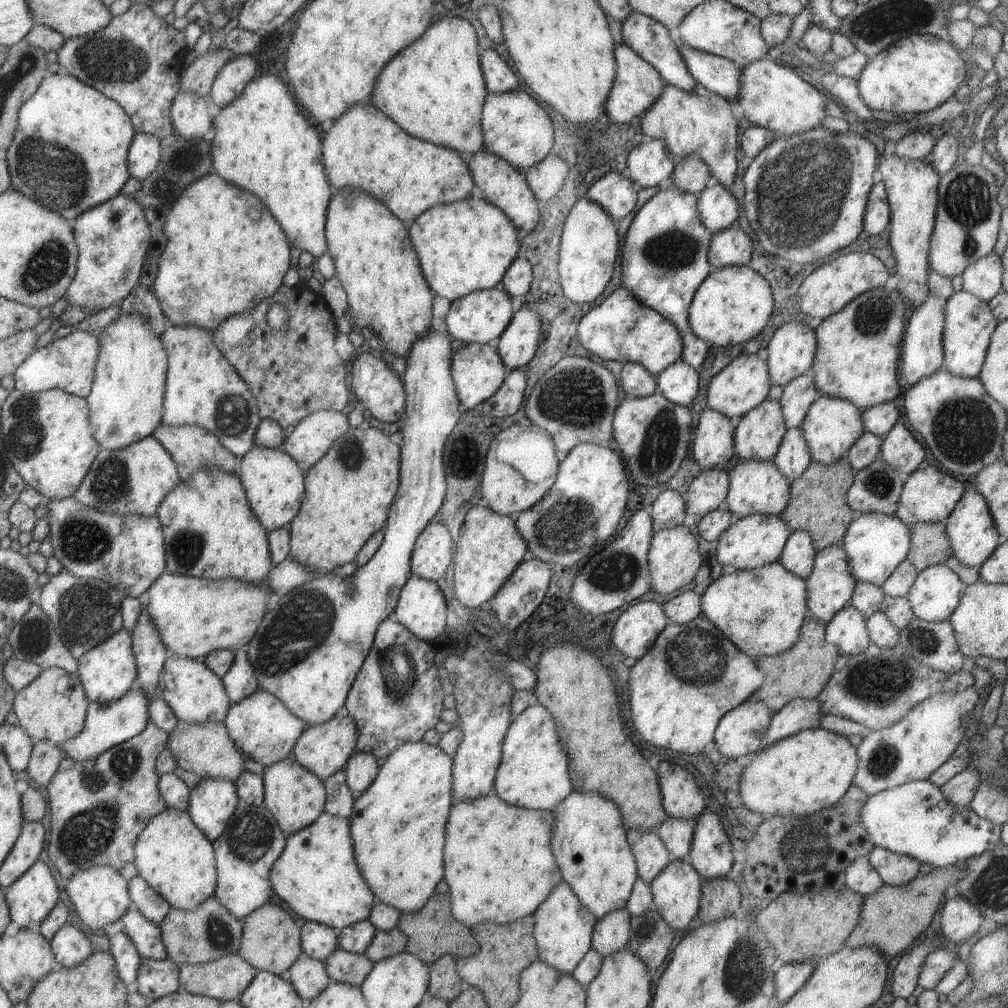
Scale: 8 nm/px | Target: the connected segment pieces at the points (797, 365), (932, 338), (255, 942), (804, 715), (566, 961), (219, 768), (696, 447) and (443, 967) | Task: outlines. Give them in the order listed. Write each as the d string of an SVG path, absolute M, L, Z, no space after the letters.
M804 317L790 320L777 328L766 345L766 363L772 385L783 386L796 376L809 372L816 351L816 336L804 321Z
M927 293L923 302L918 304L912 310L907 326L904 330L902 343L900 344L901 353L901 374L905 377L905 389L909 388L916 380L929 376L938 371L943 362L942 332L944 329L944 306L946 300L943 297L935 296L933 293Z
M267 902L247 913L241 922L242 935L237 953L258 971L281 974L293 964L295 957L301 952L300 927L281 907Z
M794 698L787 701L772 715L769 728L762 738L761 749L796 732L819 729L822 716L816 698Z
M561 880L532 912L533 938L538 950L538 960L558 971L569 973L590 949L590 938L596 918L575 896L567 882Z
M177 721L176 725L167 733L166 747L171 753L177 767L195 774L200 779L222 778L233 781L242 773L241 752L229 740L226 726L222 723L188 723Z
M705 407L695 427L691 454L703 469L717 469L734 455L734 428L728 416Z
M443 955L436 958L429 965L427 992L438 999L450 1003L464 984L456 971L456 961L452 956Z

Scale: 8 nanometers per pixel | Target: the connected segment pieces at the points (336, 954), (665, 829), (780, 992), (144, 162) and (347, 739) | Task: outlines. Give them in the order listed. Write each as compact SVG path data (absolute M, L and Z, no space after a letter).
M337 947L324 965L331 981L358 987L371 970L372 962L363 953L350 953Z
M667 815L655 828L671 860L687 860L695 826L695 817L688 819Z
M810 962L783 963L774 972L774 998L777 1002L789 1000L811 976L815 964Z
M134 133L126 156L129 176L140 182L155 170L161 154L160 140L156 136Z
M334 716L324 723L307 726L295 741L291 757L323 780L344 768L347 759L355 752L356 740L356 724L351 716Z

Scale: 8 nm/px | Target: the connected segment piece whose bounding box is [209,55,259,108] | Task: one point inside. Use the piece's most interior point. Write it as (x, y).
(232, 77)

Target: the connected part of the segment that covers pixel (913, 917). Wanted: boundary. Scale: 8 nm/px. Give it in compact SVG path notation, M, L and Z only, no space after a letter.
M961 864L934 867L929 873L919 873L905 884L883 884L875 892L862 896L860 917L844 941L844 946L850 949L877 947L887 958L903 952L929 926L933 914L941 904L941 898L947 897L956 882L963 878L965 871L966 868Z

